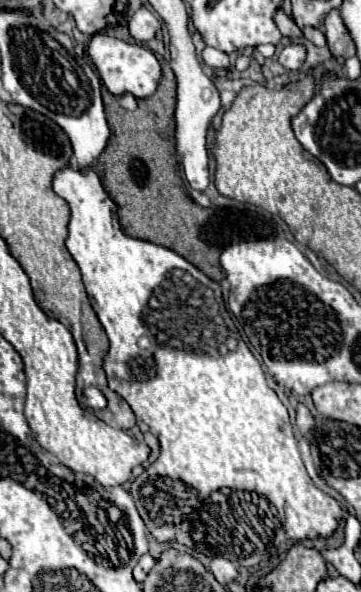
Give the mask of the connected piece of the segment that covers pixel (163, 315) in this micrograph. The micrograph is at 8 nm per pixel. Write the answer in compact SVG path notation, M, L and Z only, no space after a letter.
M66 167L54 177L54 191L62 199L66 199L70 209L72 209L72 219L68 225L70 235L66 239L66 247L82 271L82 279L84 279L92 309L96 311L96 315L98 315L98 319L100 319L100 323L102 323L102 327L110 339L110 349L108 349L108 355L104 361L108 387L112 391L116 391L120 397L124 397L124 401L132 407L134 415L150 427L150 431L158 437L160 447L162 447L162 453L156 459L156 463L152 463L130 485L130 495L138 507L138 513L140 513L148 533L162 545L178 543L178 545L184 545L184 547L194 549L198 553L204 553L206 557L224 555L226 559L234 561L236 565L244 565L244 567L254 567L254 565L270 559L270 551L276 549L278 545L286 543L286 541L296 543L296 541L304 541L304 539L318 539L318 537L334 535L340 519L344 519L344 511L336 499L332 499L330 495L320 491L310 481L306 467L302 463L300 451L298 451L298 443L296 443L294 433L292 433L288 411L282 405L282 401L278 399L278 395L268 387L258 359L252 355L252 351L248 349L248 345L240 337L236 325L232 323L232 317L226 311L226 305L222 299L220 285L216 281L212 281L210 277L206 277L198 267L188 263L184 257L174 253L172 249L124 235L120 225L118 225L116 205L108 197L108 193L102 189L96 171L86 171L86 175L84 175L72 167Z

